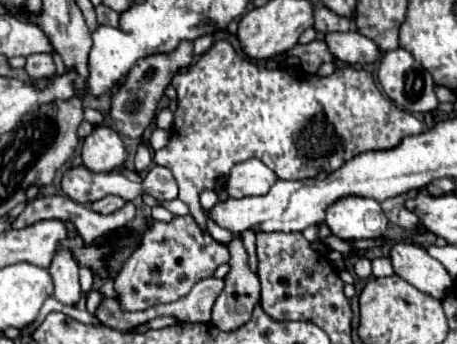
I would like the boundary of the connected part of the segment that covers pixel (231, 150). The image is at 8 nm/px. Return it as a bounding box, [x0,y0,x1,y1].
[154,40,424,228]

